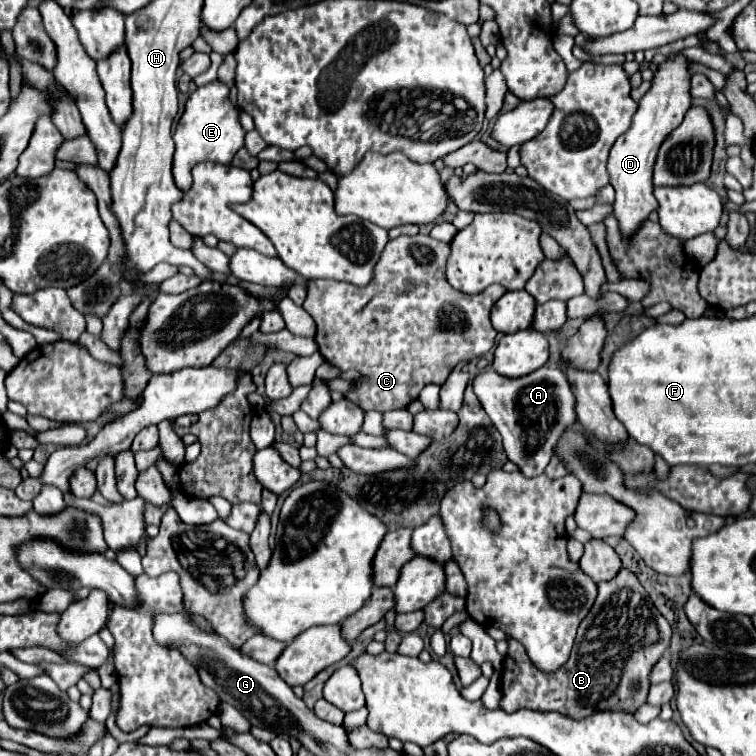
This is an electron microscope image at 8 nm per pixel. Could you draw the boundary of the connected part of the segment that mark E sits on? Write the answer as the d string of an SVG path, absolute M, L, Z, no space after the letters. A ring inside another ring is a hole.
M219 81L199 87L191 93L185 105L185 113L177 123L173 133L175 155L173 155L173 177L175 185L181 191L191 189L191 169L199 161L215 161L215 163L231 163L233 155L243 147L243 127L237 119L239 111L229 103L229 89Z

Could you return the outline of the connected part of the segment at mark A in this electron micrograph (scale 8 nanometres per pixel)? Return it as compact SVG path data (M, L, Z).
M547 363L517 379L503 377L489 367L473 379L473 391L501 433L507 457L519 465L519 471L525 477L537 477L543 473L559 443L557 439L561 439L561 435L577 421L573 391L557 363Z

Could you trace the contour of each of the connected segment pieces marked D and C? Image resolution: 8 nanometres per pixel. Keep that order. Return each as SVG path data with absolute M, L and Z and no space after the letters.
M675 53L671 55L655 73L651 89L641 97L639 109L633 115L633 125L627 133L623 133L615 145L611 147L607 171L611 177L611 185L615 189L615 203L613 203L613 217L619 221L619 231L623 239L631 239L641 225L647 221L649 213L657 211L659 203L653 197L653 163L657 155L657 147L661 141L681 123L681 117L691 107L689 95L689 71L687 59Z
M401 235L393 241L387 243L379 263L377 263L377 275L373 277L373 283L369 283L369 287L353 287L351 283L337 283L337 281L331 281L331 279L311 279L307 283L307 299L303 303L303 309L313 317L313 321L317 323L317 335L315 335L315 341L319 345L319 353L325 357L327 363L339 367L341 371L349 371L349 369L355 369L361 373L361 379L355 379L351 389L343 393L343 399L359 405L363 411L393 411L393 409L407 409L413 401L417 401L421 389L429 383L445 383L445 377L453 371L453 367L461 361L471 361L471 359L477 359L481 355L485 355L491 347L493 347L493 339L497 335L497 331L491 327L491 321L489 321L489 311L493 307L493 303L505 293L505 289L501 285L493 285L493 287L487 287L483 293L479 295L467 295L463 291L457 291L453 289L447 279L445 279L445 261L449 257L449 245L447 243L441 243L441 241L435 241L433 237L429 235L413 235L413 237L407 237L407 235Z

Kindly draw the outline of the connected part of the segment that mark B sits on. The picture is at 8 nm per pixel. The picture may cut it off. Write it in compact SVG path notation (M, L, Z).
M621 567L613 579L599 583L597 601L581 621L571 657L559 671L545 673L537 669L525 647L509 639L501 675L501 709L509 713L517 709L557 711L573 719L583 719L597 711L635 713L647 701L651 669L669 645L671 627L667 619L657 611L637 575Z

